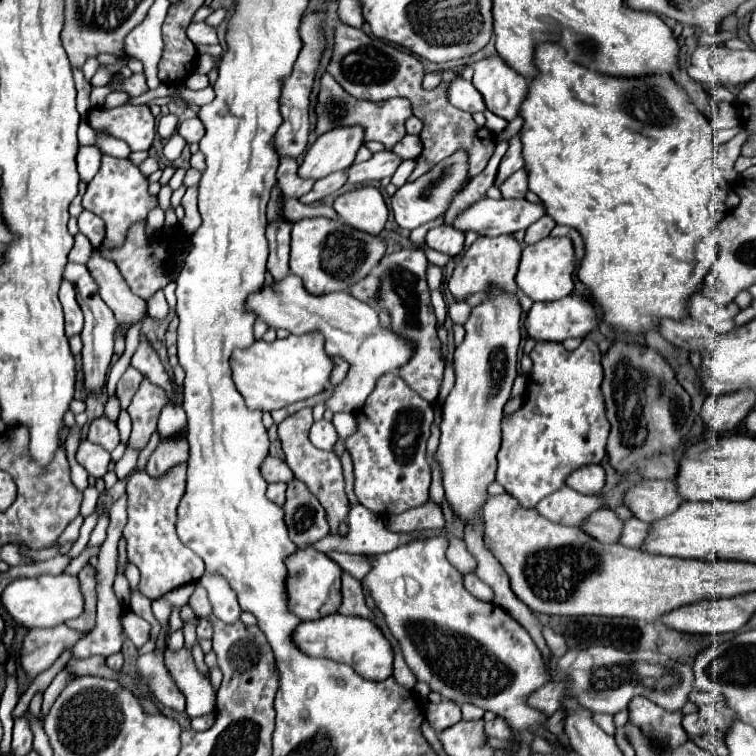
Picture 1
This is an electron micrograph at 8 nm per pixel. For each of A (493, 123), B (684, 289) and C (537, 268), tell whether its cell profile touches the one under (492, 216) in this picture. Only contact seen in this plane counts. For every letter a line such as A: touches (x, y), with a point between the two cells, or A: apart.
A: apart
B: touches (544, 206)
C: apart

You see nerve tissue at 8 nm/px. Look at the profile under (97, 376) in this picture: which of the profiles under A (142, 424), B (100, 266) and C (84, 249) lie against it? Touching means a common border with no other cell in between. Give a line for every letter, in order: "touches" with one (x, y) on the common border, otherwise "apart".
A: apart
B: touches (100, 293)
C: touches (76, 262)

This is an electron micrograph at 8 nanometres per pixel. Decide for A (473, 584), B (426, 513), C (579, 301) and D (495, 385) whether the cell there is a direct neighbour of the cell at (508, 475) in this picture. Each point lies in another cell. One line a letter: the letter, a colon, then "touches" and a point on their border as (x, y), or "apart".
A: apart
B: apart
C: touches (549, 341)
D: touches (498, 449)

